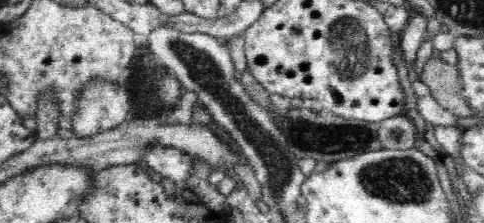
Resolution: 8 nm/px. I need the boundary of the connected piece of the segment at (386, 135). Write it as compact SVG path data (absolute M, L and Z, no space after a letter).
M403 114L380 121L377 138L385 149L411 149L417 134L414 123Z

